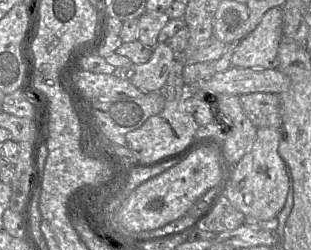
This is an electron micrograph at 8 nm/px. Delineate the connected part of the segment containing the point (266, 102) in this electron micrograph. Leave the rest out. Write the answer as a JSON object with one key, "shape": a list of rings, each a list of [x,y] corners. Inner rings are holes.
{"shape":[[[249,93],[240,96],[244,114],[258,129],[281,128],[279,94]]]}

